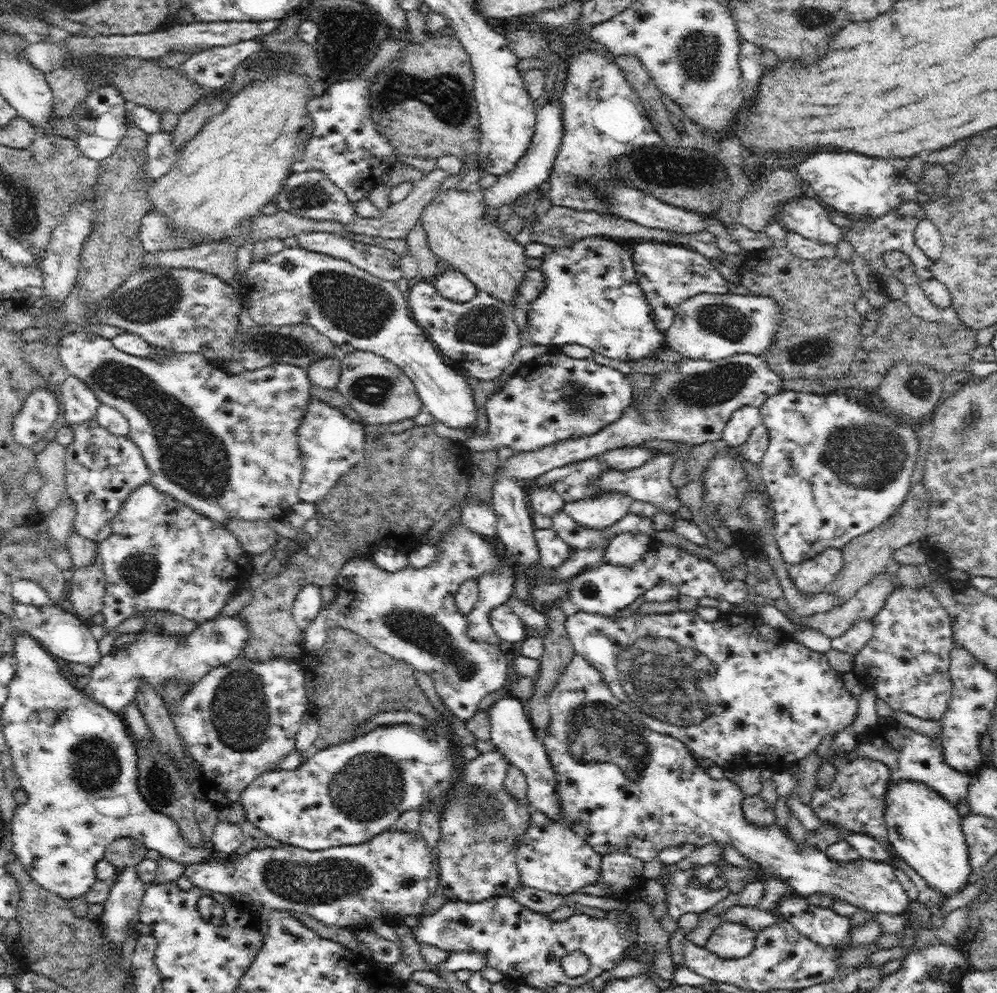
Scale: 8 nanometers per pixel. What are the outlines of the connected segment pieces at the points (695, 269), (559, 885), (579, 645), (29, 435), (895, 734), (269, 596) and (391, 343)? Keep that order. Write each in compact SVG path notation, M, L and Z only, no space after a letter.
M641 240L633 246L633 250L631 254L635 274L646 299L654 308L656 330L662 333L673 323L676 308L688 298L701 293L727 294L730 292L730 283L712 266L710 260L693 249L673 243Z
M532 809L530 824L526 832L518 839L518 842L516 863L522 886L526 885L552 894L568 895L588 886L588 884L598 883L602 856L595 852L593 847L587 844L583 838L576 835L572 829L548 818L548 815Z
M578 611L576 614L569 616L566 618L564 622L564 626L566 627L566 632L572 641L572 646L576 653L582 655L594 668L597 668L600 673L602 673L602 677L604 677L604 681L608 683L608 687L612 691L612 694L622 700L622 702L626 703L632 709L638 709L639 715L641 716L641 720L644 722L644 725L647 728L650 728L653 732L665 734L672 738L676 738L680 740L686 748L688 748L692 755L696 758L708 759L710 763L714 765L718 765L722 768L731 768L733 770L746 770L754 767L760 767L761 769L775 769L778 772L789 770L793 767L794 764L798 763L800 760L803 760L808 754L813 753L817 750L818 746L820 745L820 741L827 735L827 734L838 734L844 731L844 728L848 728L854 724L854 720L856 720L856 715L858 715L858 701L854 695L844 689L844 685L840 683L840 677L836 678L835 670L830 666L828 662L827 656L825 653L822 652L814 652L805 646L802 646L792 635L791 633L787 633L780 629L773 628L772 626L764 623L760 615L754 613L744 613L739 614L736 617L734 614L730 613L730 615L726 615L723 619L717 619L713 622L704 621L698 613L693 611L677 611L673 613L654 613L654 614L642 614L639 611L636 613L631 614L629 617L622 617L619 618L614 615L612 616L604 616L603 614L590 614L584 611Z
M36 386L24 398L24 404L16 416L12 430L14 441L30 447L44 439L50 426L56 422L60 408L54 393Z
M896 723L890 732L889 743L875 741L859 745L858 757L876 760L886 763L891 774L889 783L900 783L903 781L918 781L926 787L936 791L938 795L951 802L955 807L960 800L967 800L971 784L970 775L958 772L946 763L943 754L943 745L939 738L931 738Z
M288 567L276 576L265 578L263 584L252 592L252 600L248 602L234 617L240 617L250 627L250 638L244 644L243 654L253 660L266 662L272 658L280 657L286 660L299 660L304 646L304 633L298 627L292 616L292 604L298 590L306 585L304 573L300 567Z
M298 247L285 248L262 261L253 260L244 283L250 301L248 313L256 325L290 326L306 323L344 352L367 350L386 357L412 380L426 412L430 412L436 420L452 428L462 428L469 434L475 428L478 414L472 387L467 384L464 376L444 363L438 348L412 318L407 294L403 294L395 282L381 280L353 266L348 260Z

